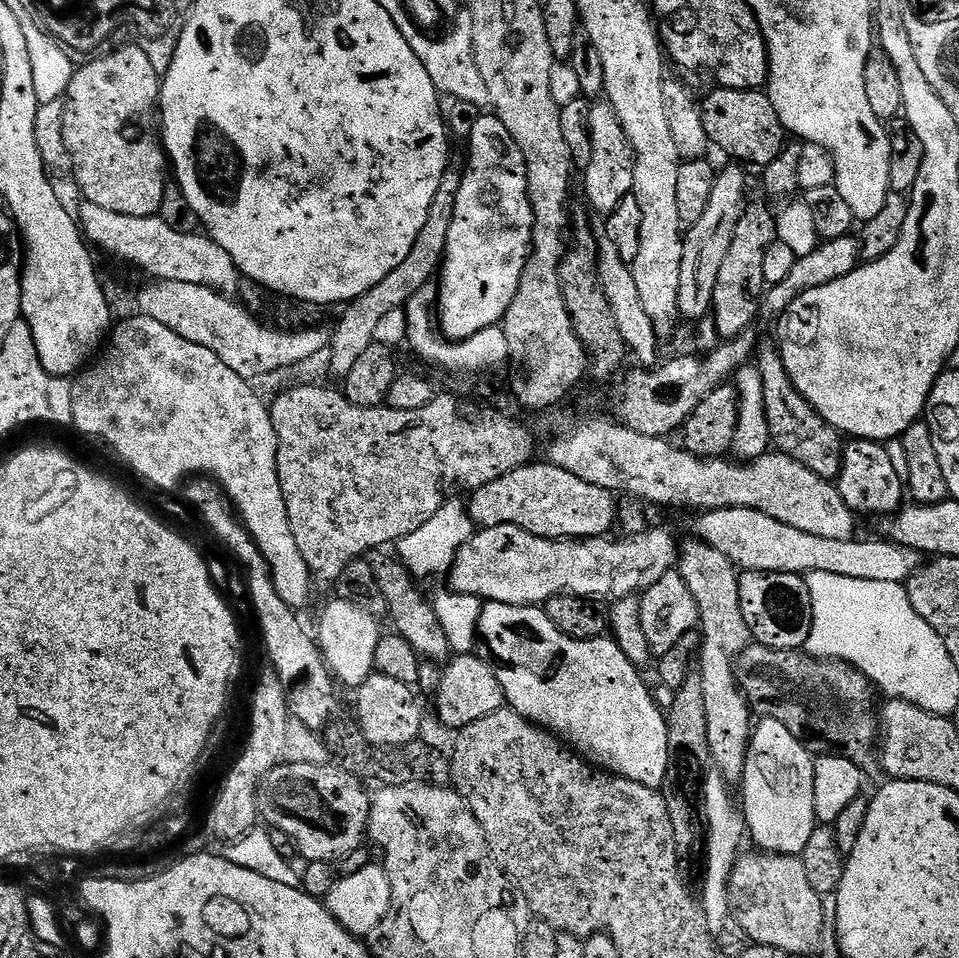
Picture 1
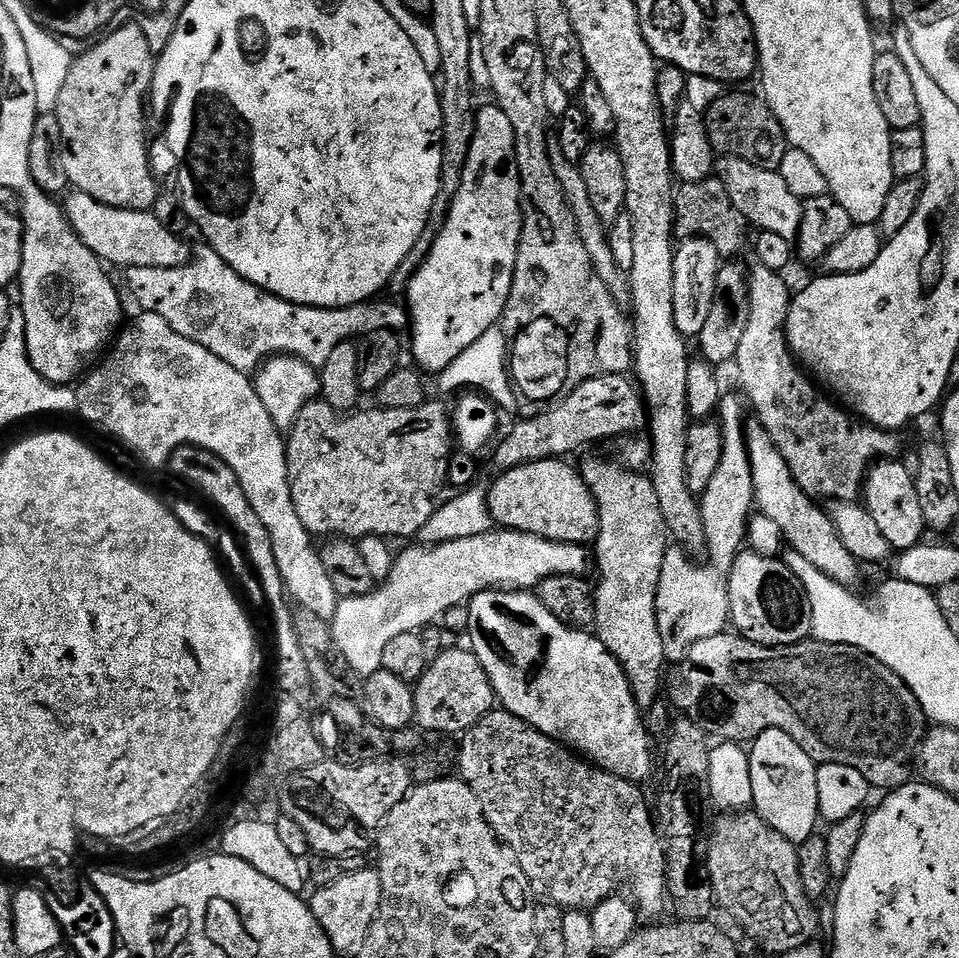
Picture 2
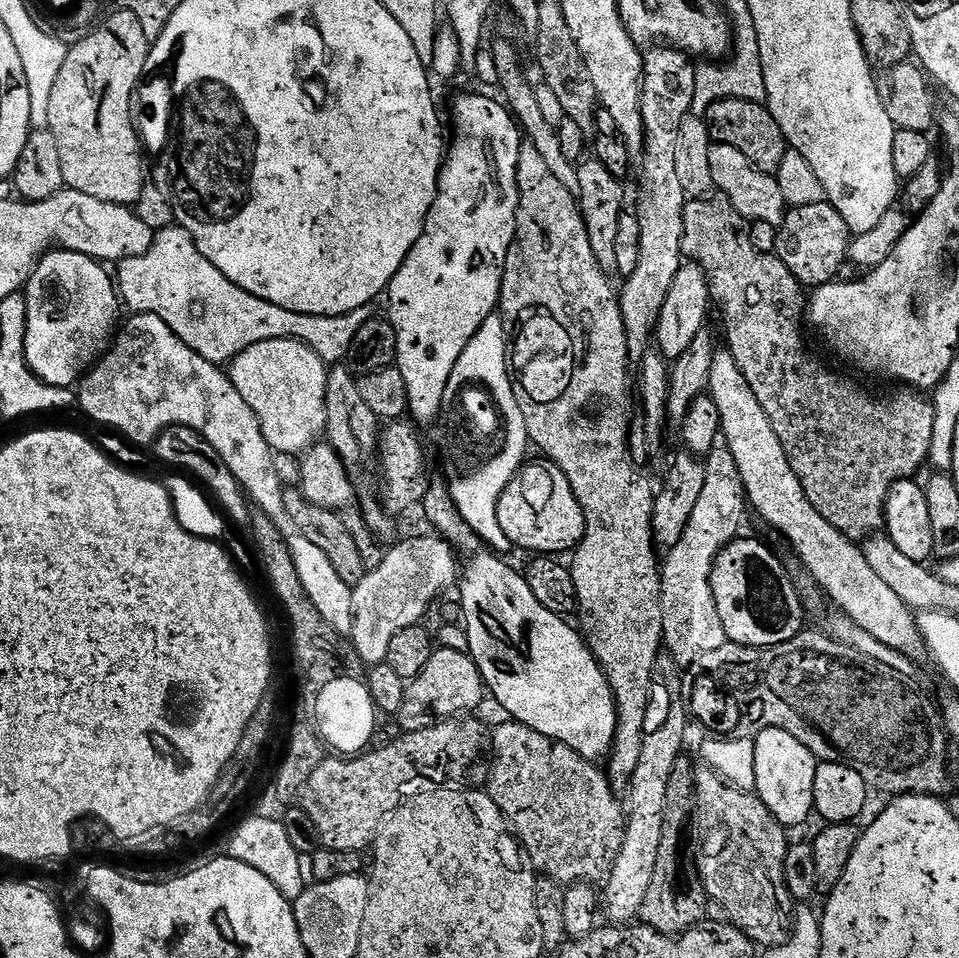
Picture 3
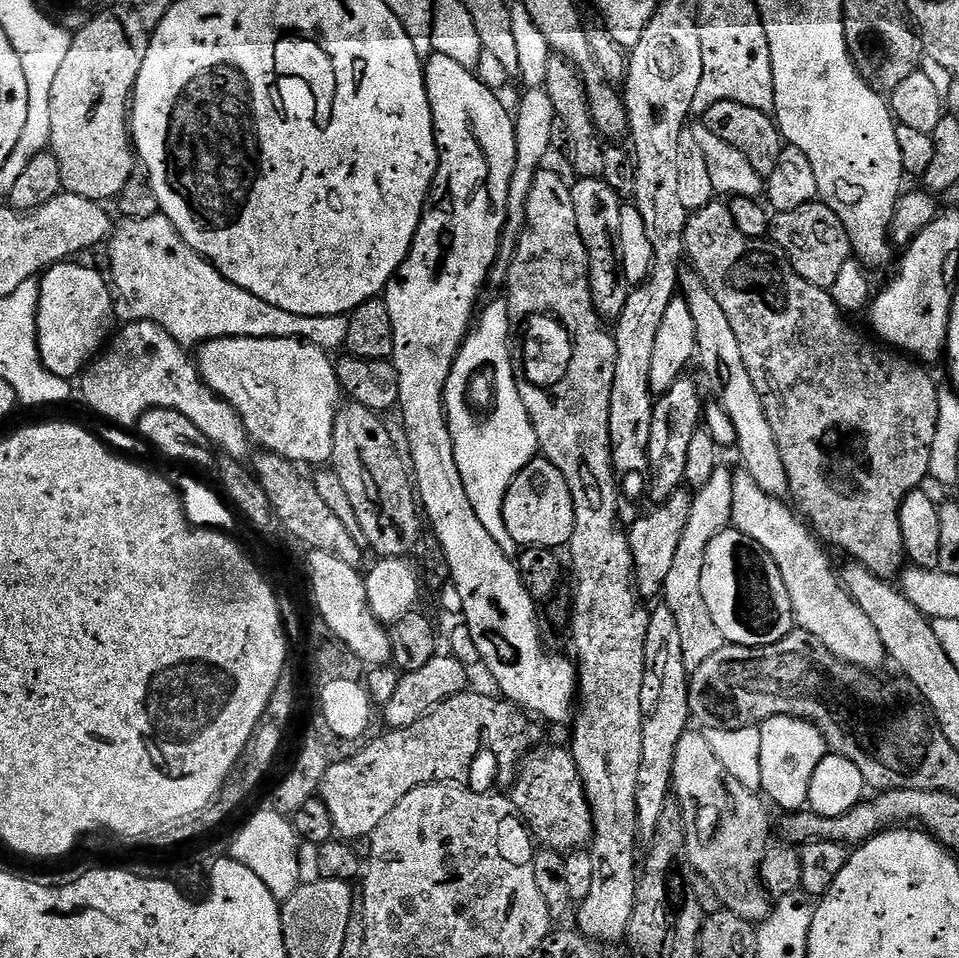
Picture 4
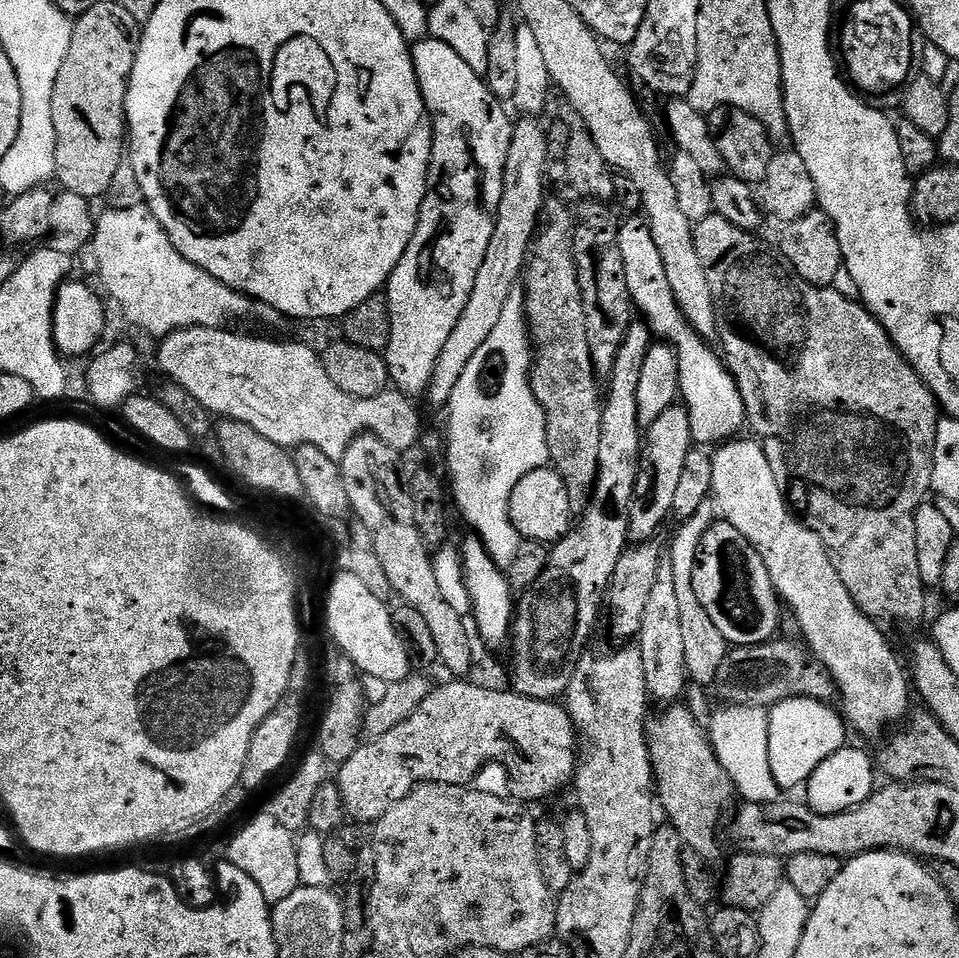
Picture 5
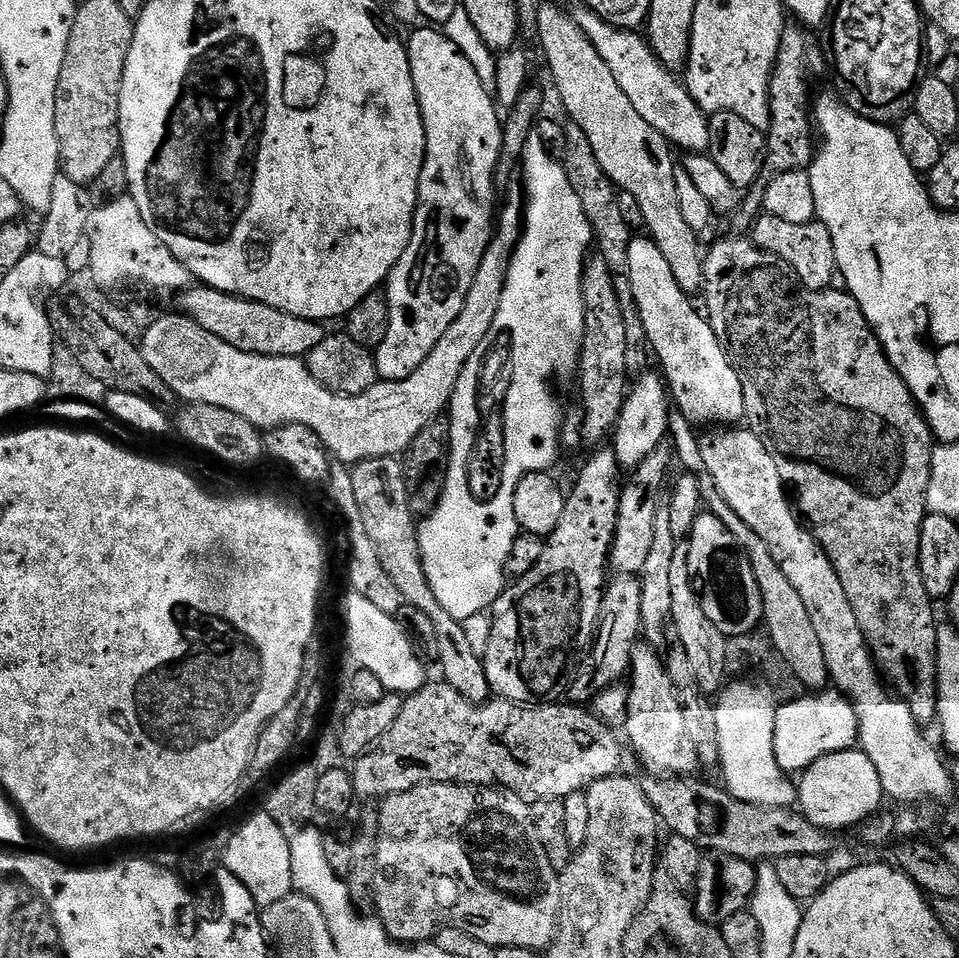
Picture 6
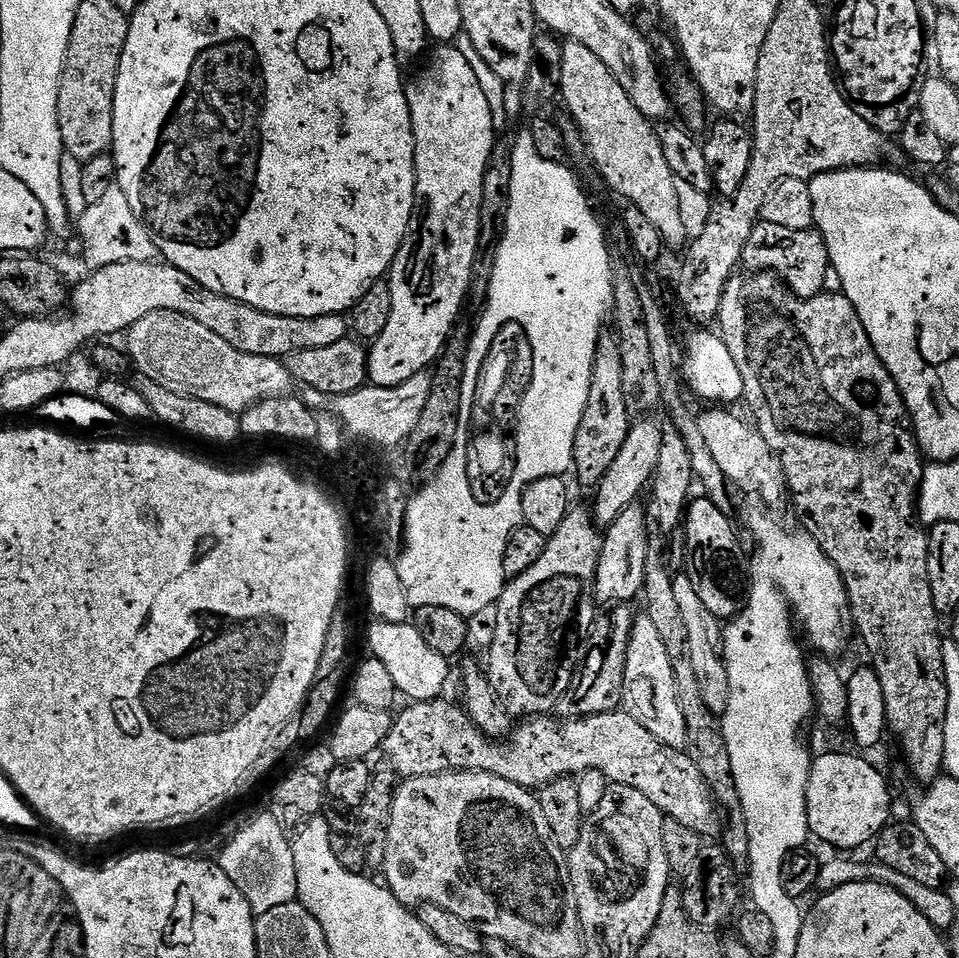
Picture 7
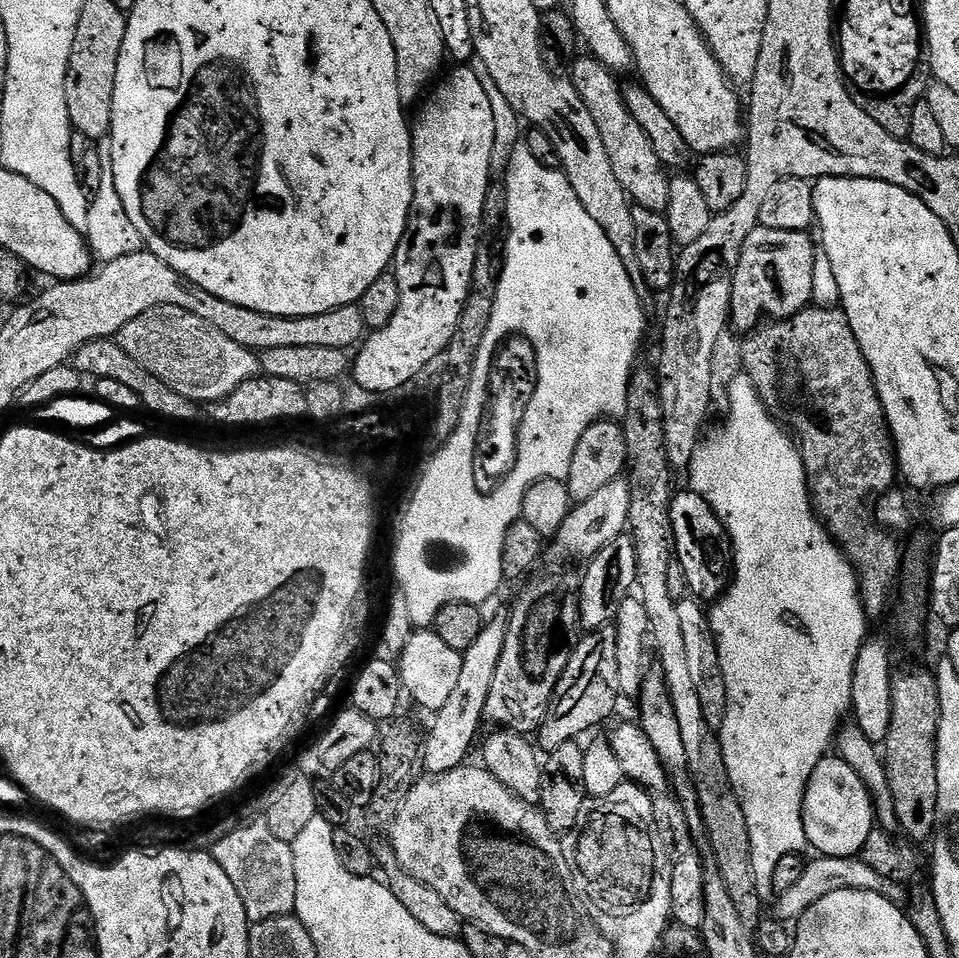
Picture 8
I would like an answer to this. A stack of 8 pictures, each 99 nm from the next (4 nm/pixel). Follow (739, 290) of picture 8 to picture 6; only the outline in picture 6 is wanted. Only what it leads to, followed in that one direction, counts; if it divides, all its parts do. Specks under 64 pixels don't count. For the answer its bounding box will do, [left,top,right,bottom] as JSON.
[750,214,838,292]

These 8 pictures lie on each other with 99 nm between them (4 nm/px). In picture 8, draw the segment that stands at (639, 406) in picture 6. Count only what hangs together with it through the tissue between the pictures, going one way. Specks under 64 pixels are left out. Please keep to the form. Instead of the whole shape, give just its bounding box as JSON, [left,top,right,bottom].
[550,478,630,562]

